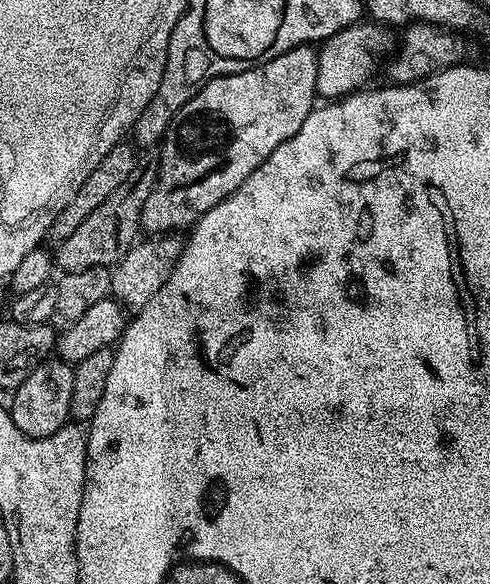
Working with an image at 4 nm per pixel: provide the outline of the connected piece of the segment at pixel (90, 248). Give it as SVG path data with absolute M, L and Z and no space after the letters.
M143 148L137 154L132 175L128 175L128 179L124 179L124 183L120 183L120 187L116 187L116 191L112 191L112 195L108 195L108 199L104 199L104 203L100 203L100 207L96 207L96 211L92 211L92 215L88 215L84 223L80 223L80 227L76 227L76 231L72 231L68 239L57 242L57 268L62 273L75 273L101 265L107 267L117 265L118 260L127 253L130 246L139 240L144 203L148 203L148 195L157 178L158 149Z

